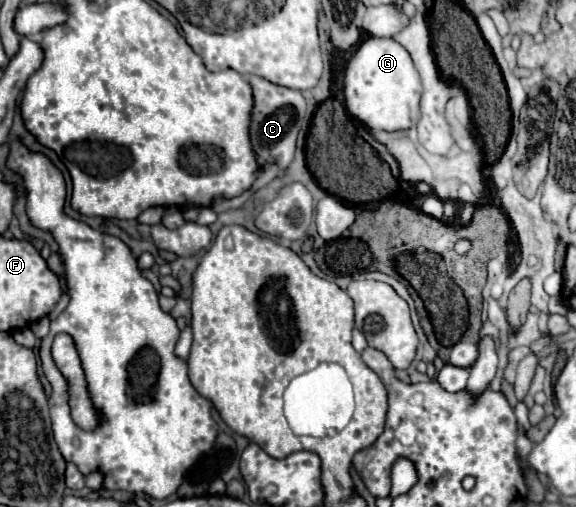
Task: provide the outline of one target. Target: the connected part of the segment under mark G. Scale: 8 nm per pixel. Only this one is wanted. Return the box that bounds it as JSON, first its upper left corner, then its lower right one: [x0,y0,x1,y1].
[344,38,422,132]

